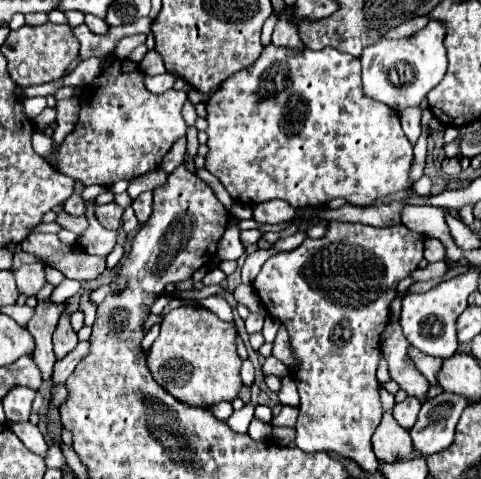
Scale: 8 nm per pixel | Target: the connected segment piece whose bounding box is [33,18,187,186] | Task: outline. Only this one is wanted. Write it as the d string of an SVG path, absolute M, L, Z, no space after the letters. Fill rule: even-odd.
M141 18L133 24L109 28L107 34L95 34L87 28L87 24L79 24L73 28L77 40L81 42L79 58L103 58L109 62L109 66L103 68L93 84L85 86L81 96L79 120L73 132L67 134L61 148L51 150L53 144L43 132L33 134L33 148L43 158L49 156L59 172L71 176L73 180L81 180L85 186L111 186L115 180L133 180L145 172L153 172L161 166L161 160L171 150L173 142L187 132L181 114L183 104L187 102L187 94L181 90L169 90L167 94L149 92L145 86L145 74L141 72L139 64L129 58L113 56L113 50L123 36L139 32L149 34L149 30L151 18Z

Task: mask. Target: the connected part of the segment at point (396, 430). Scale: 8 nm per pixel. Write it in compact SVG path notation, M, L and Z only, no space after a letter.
M391 412L383 414L383 420L373 434L373 450L375 456L385 462L395 462L399 458L405 458L413 450L409 432L395 422Z

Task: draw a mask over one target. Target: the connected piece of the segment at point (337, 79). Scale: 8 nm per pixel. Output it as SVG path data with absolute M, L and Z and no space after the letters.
M273 42L267 44L255 64L229 76L207 100L207 124L207 170L221 180L233 200L243 204L279 198L303 208L343 198L355 206L369 206L377 198L413 190L409 180L413 144L401 130L399 114L361 92L359 58L335 48L289 52L273 48Z

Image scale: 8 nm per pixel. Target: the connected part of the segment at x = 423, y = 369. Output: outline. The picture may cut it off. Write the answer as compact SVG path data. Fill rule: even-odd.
M409 346L409 358L415 362L417 370L429 380L429 386L439 386L439 384L437 384L437 372L441 370L441 364L443 364L441 358L423 354L421 350L417 350L417 348L413 348L413 346Z

